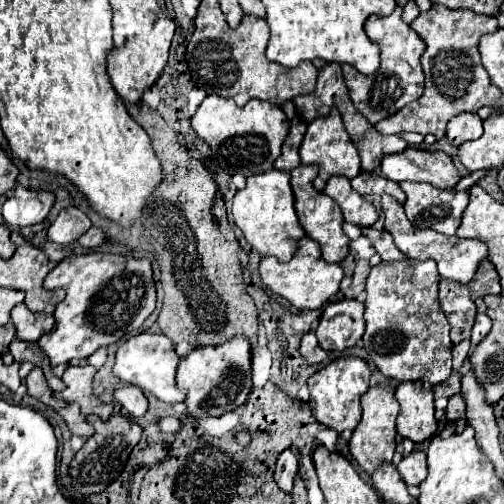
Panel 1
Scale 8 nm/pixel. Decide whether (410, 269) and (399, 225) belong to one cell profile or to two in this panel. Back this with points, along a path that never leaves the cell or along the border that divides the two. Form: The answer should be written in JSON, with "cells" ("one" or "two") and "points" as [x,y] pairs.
{"cells":"two","points":[[407,258],[419,259],[420,261],[434,260],[435,264],[437,265],[438,273],[440,274],[441,279]]}

